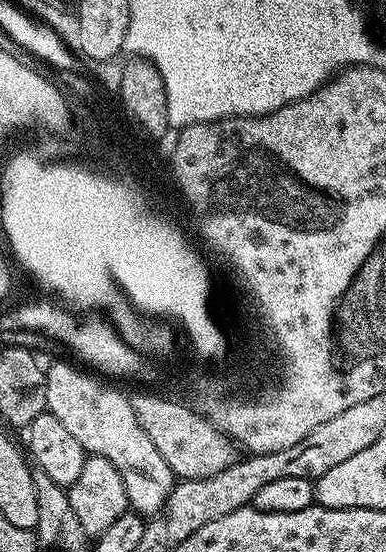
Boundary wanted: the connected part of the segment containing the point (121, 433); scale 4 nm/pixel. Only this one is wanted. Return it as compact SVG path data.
M53 363L48 364L45 373L45 384L47 385L47 405L48 414L59 417L59 422L71 432L71 437L83 445L83 449L89 455L107 457L115 469L119 469L119 477L123 477L123 489L129 498L129 507L142 517L152 517L161 510L161 506L167 501L175 482L173 470L163 461L163 456L159 454L159 449L151 442L151 437L143 433L142 426L135 419L135 409L131 409L131 401L126 392L121 392L120 386L98 377L94 372L84 366L73 363Z

